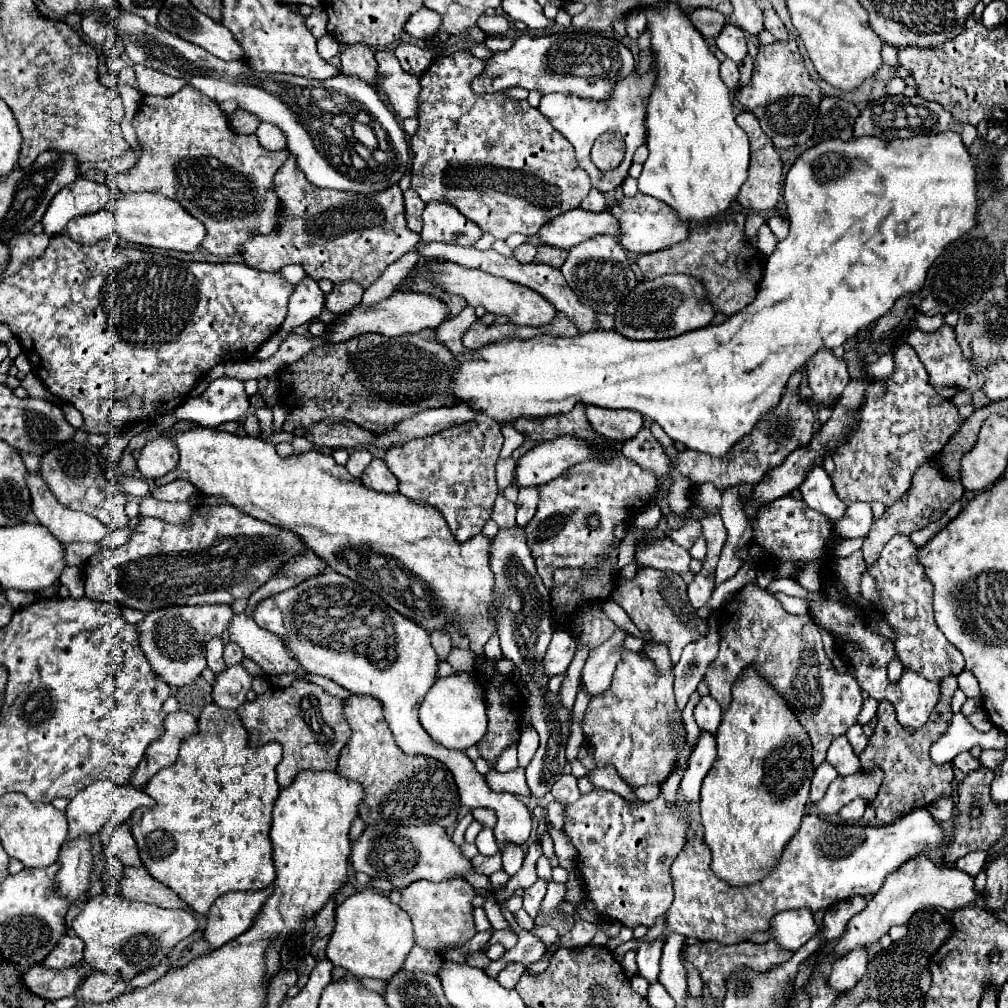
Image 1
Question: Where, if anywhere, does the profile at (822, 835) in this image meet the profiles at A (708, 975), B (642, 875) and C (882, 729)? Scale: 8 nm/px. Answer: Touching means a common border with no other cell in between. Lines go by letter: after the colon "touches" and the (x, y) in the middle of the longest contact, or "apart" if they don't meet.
A: touches (723, 943)
B: touches (670, 873)
C: touches (901, 816)

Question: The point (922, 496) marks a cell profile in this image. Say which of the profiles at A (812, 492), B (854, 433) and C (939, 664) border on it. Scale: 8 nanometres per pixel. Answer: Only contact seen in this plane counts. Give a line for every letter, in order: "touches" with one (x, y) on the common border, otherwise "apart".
A: apart
B: touches (910, 483)
C: touches (885, 545)

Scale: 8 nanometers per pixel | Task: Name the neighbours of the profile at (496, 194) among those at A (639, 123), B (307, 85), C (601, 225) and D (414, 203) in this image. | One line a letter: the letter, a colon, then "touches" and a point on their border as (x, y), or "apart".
A: touches (569, 143)
B: touches (409, 153)
C: touches (555, 217)
D: touches (417, 194)

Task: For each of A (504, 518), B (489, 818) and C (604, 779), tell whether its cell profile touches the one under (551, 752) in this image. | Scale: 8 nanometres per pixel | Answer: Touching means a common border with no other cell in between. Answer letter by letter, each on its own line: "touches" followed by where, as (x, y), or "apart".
A: touches (507, 527)
B: apart
C: apart

